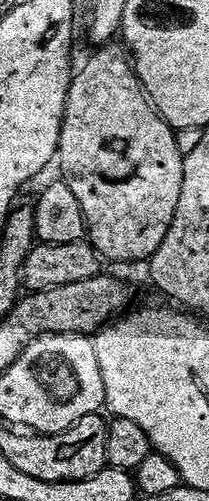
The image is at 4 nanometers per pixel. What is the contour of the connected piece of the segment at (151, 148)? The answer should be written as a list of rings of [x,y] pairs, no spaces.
[[[113,40],[107,42],[105,46],[95,47],[91,52],[93,53],[92,58],[86,59],[84,67],[81,70],[79,67],[73,73],[72,82],[68,85],[68,91],[66,92],[66,104],[64,105],[64,115],[60,125],[60,139],[56,145],[58,163],[60,162],[60,170],[64,173],[61,174],[62,180],[68,185],[70,192],[74,192],[78,204],[82,204],[87,241],[92,243],[92,247],[101,259],[113,258],[116,262],[136,262],[139,258],[147,260],[152,257],[152,254],[158,248],[158,244],[162,244],[162,236],[166,236],[166,228],[170,228],[174,208],[178,208],[178,192],[182,188],[182,164],[184,163],[182,146],[180,150],[179,144],[176,143],[177,135],[172,127],[148,101],[148,96],[140,86],[135,70],[132,69],[132,63],[129,61],[130,55],[123,45],[119,41]]]

